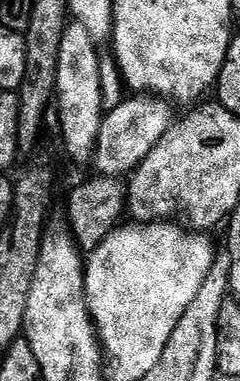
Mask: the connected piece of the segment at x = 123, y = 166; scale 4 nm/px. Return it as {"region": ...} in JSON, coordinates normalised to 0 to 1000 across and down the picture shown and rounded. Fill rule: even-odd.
{"region":[[[617,247],[554,249],[433,304],[408,375],[388,404],[388,433],[425,462],[517,462],[558,451],[621,396],[654,381],[721,325],[717,278],[688,265],[629,265]]]}

